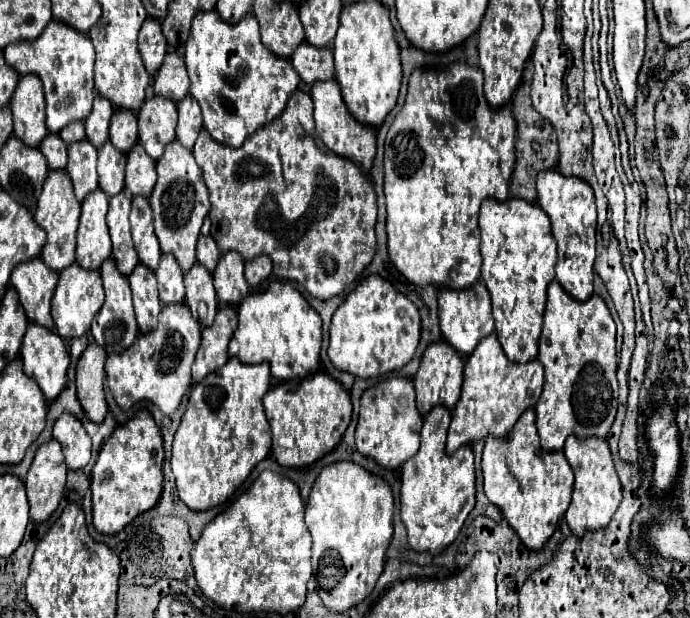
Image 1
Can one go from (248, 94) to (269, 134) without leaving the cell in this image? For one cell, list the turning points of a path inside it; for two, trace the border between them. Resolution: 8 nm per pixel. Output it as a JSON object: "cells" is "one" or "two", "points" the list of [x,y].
{"cells":"two","points":[[205,129],[214,141],[228,147],[241,147],[244,141],[251,137],[260,127],[275,121],[276,117],[282,114],[288,99],[297,90]]}

